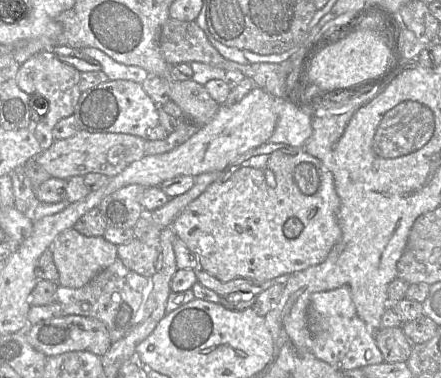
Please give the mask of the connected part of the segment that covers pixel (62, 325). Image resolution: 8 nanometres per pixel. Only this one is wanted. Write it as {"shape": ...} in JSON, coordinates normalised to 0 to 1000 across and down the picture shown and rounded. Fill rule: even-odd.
{"shape":[[[154,833],[120,839],[59,870],[63,905],[107,944],[161,929],[202,929],[224,944],[234,942],[252,915],[249,886],[234,852],[209,839]]]}

